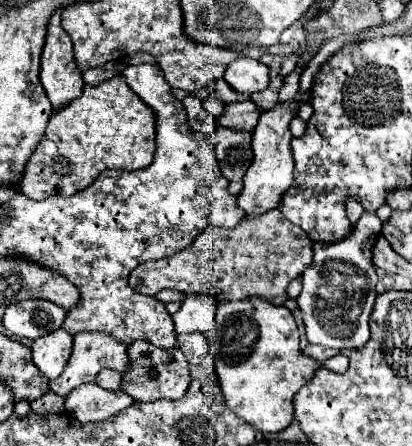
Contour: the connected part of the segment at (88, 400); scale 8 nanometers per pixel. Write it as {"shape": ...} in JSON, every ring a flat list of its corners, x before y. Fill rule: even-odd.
{"shape":[[84,384,68,394,65,407,78,422,86,424,108,420,110,416,122,412,126,406,132,406,132,402,136,400,124,392,112,394,98,384]]}

